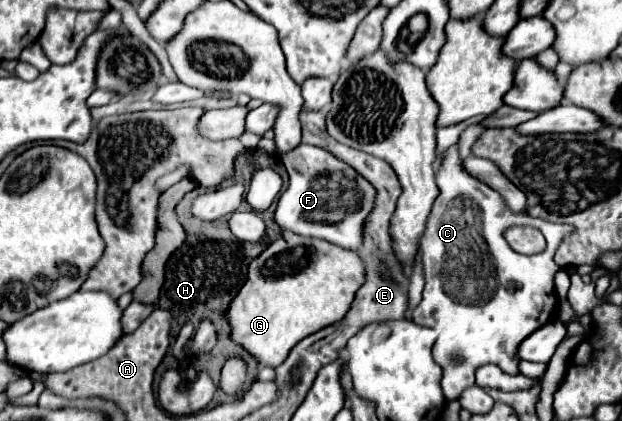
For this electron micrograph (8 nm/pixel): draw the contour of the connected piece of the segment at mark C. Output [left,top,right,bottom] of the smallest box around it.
[413,144,571,400]

